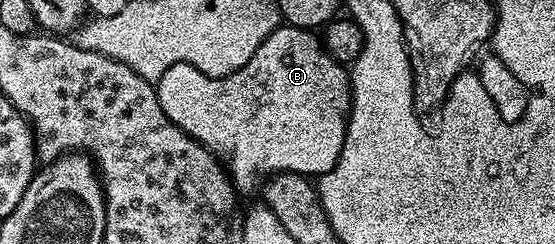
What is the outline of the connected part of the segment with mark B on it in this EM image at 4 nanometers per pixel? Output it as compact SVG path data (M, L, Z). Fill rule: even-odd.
M291 26L275 28L266 38L266 42L262 42L262 46L258 46L254 58L250 58L250 62L246 62L246 66L234 70L234 74L229 76L207 76L202 74L202 70L198 70L189 64L175 64L170 66L170 70L166 70L166 74L162 74L160 80L155 81L154 87L162 110L166 110L166 118L170 118L170 122L174 122L174 126L181 128L187 136L194 138L202 147L212 151L213 156L222 161L233 185L241 193L252 192L256 187L257 191L262 184L260 176L265 175L264 177L267 177L269 174L278 172L296 172L299 176L319 178L336 165L338 154L342 154L342 142L348 129L348 116L352 112L350 72L345 65L339 64L336 59L324 51L321 37L315 31Z

